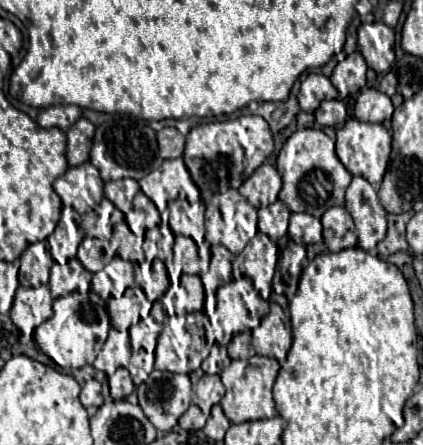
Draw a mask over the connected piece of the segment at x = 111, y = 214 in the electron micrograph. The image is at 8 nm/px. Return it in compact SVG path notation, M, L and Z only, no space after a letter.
M104 198L96 208L83 216L80 226L88 237L109 240L114 226L122 222L124 216L110 200Z

